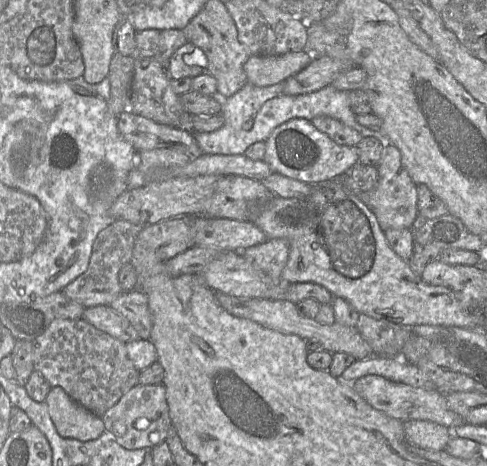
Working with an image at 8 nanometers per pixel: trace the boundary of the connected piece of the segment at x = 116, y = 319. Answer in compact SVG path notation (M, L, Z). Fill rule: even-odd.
M98 305L85 308L82 319L124 343L140 339L131 323L110 306Z

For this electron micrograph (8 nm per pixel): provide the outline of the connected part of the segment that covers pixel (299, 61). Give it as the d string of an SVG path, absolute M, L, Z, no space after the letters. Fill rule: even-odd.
M309 51L279 56L250 56L244 64L247 82L258 87L275 85L298 74L313 58Z

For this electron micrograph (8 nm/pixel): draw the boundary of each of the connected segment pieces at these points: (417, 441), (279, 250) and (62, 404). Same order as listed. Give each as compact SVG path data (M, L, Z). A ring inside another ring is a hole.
M408 420L403 422L408 445L428 450L444 450L453 430L427 420Z
M269 239L246 248L242 255L272 278L280 278L288 260L289 245L284 239Z
M59 386L50 389L45 402L57 432L64 438L85 442L105 431L102 417L81 406Z

